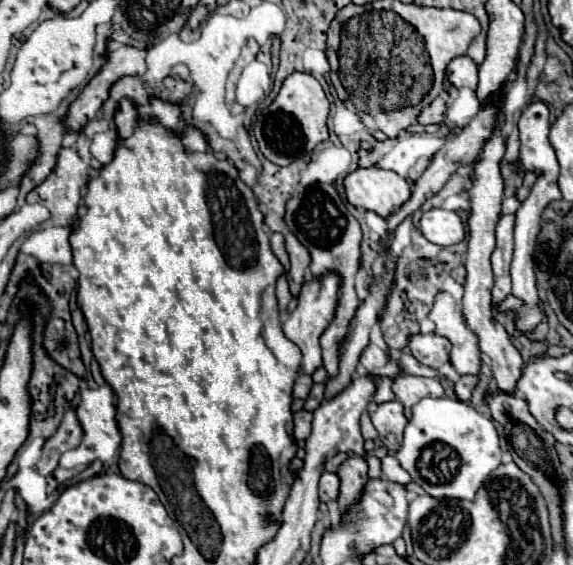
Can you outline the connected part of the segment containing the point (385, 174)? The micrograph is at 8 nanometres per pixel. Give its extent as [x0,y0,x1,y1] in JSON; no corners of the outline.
[344,168,412,218]

